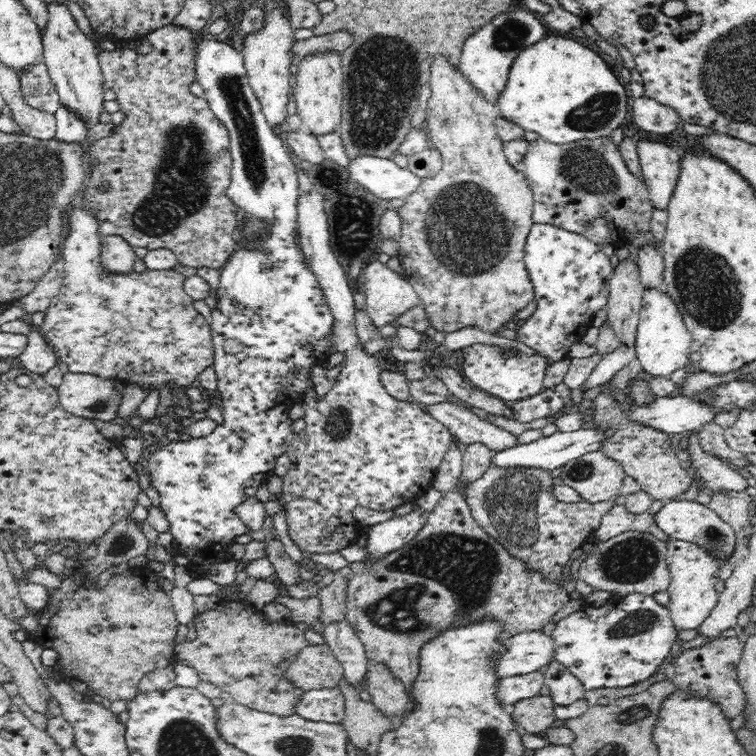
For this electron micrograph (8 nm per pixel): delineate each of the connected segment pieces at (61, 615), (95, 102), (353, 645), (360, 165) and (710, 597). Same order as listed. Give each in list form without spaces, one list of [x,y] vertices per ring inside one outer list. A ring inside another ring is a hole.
[[[130,567],[123,574],[114,575],[104,589],[94,587],[81,570],[59,578],[61,586],[49,589],[48,606],[44,610],[29,610],[18,625],[30,640],[58,652],[62,680],[89,698],[99,694],[112,702],[130,700],[140,693],[137,686],[145,674],[154,668],[170,666],[175,659],[174,637],[179,622],[169,594],[159,588],[156,574],[148,567]]]
[[[52,1],[47,5],[48,18],[46,28],[44,28],[44,34],[41,34],[43,39],[43,54],[41,62],[47,67],[49,71],[50,79],[56,87],[59,100],[62,106],[66,106],[76,112],[86,123],[88,128],[98,123],[98,116],[104,113],[104,78],[102,75],[100,62],[98,61],[97,51],[93,40],[88,38],[86,34],[83,34],[78,28],[78,24],[74,19],[74,16],[70,13],[70,10],[64,3],[54,3]]]
[[[344,618],[325,626],[322,634],[325,644],[341,663],[345,678],[352,686],[361,690],[360,682],[365,678],[370,660],[356,631]]]
[[[364,154],[348,161],[350,162],[347,170],[349,178],[362,185],[374,196],[384,198],[384,200],[401,202],[421,183],[421,179],[416,174],[410,173],[407,168],[401,168],[393,159]]]
[[[670,539],[665,544],[668,547],[667,565],[671,573],[671,582],[667,589],[670,597],[668,606],[670,618],[677,631],[697,629],[718,602],[719,593],[716,591],[718,580],[715,573],[719,570],[721,562],[694,543]]]

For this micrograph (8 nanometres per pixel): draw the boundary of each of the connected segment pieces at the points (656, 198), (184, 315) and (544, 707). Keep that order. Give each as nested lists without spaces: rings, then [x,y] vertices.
[[[652,140],[637,144],[639,164],[654,208],[667,210],[681,174],[680,155],[674,147]]]
[[[77,199],[67,214],[70,230],[62,242],[60,256],[65,271],[62,288],[58,296],[50,301],[44,313],[44,322],[38,327],[57,358],[68,366],[70,372],[93,374],[125,384],[132,383],[148,391],[152,388],[164,388],[168,384],[177,389],[190,386],[200,372],[212,367],[215,350],[210,324],[198,313],[194,307],[195,300],[184,290],[184,274],[176,269],[147,268],[140,273],[104,271],[100,248],[102,234],[93,212],[85,210]]]
[[[536,695],[515,702],[509,709],[519,727],[537,735],[552,728],[555,720],[554,701],[550,695]]]

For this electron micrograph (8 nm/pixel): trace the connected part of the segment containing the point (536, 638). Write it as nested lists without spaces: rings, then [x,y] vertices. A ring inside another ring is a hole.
[[[539,630],[511,636],[504,644],[507,650],[494,660],[492,666],[500,679],[538,671],[553,661],[558,649],[552,635]]]

